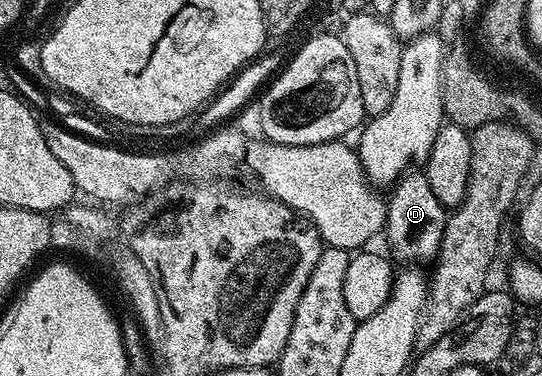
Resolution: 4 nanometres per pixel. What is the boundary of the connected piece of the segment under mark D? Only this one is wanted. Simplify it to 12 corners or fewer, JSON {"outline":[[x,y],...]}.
{"outline":[[424,172],[387,193],[383,237],[405,267],[441,250],[447,210]]}

